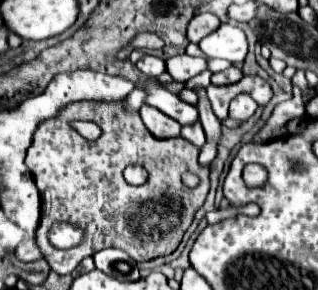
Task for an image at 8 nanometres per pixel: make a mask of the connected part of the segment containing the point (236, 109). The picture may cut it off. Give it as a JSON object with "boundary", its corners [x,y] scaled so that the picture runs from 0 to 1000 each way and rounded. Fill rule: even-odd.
{"boundary":[[[748,324],[723,359],[723,407],[774,421],[799,393],[805,372],[811,372],[811,359],[780,324]]]}

